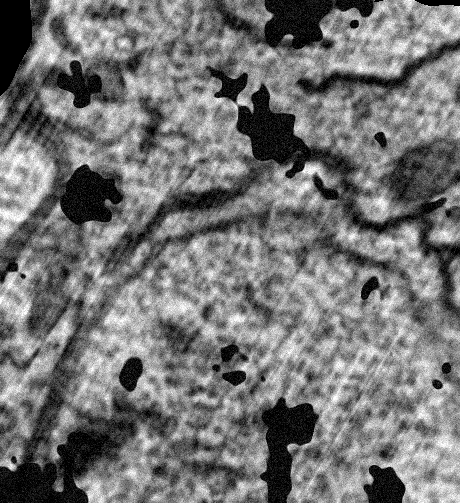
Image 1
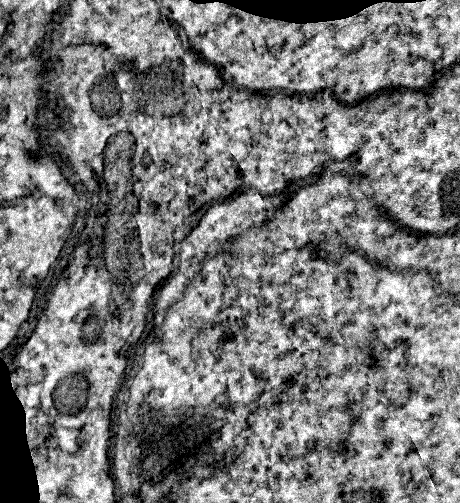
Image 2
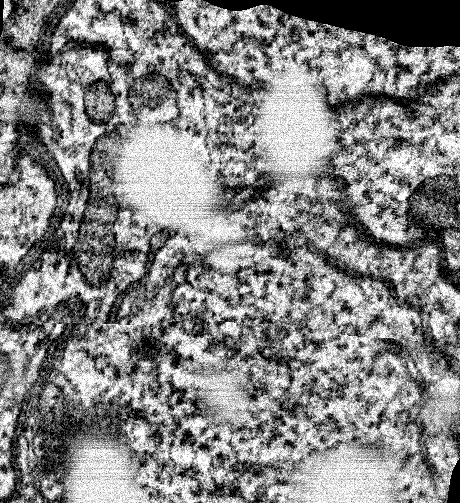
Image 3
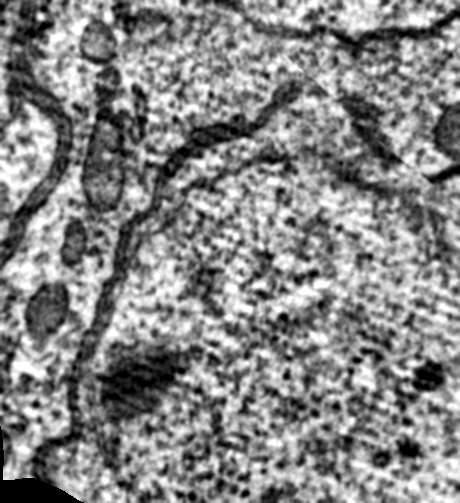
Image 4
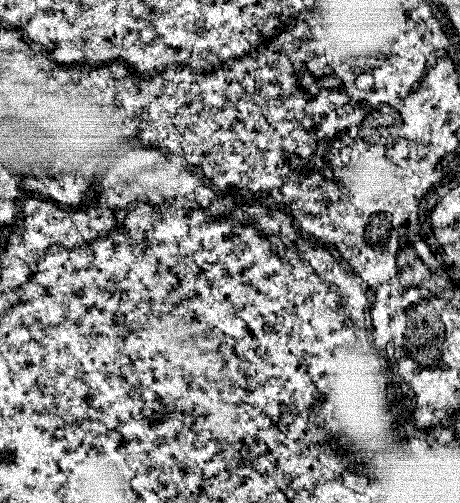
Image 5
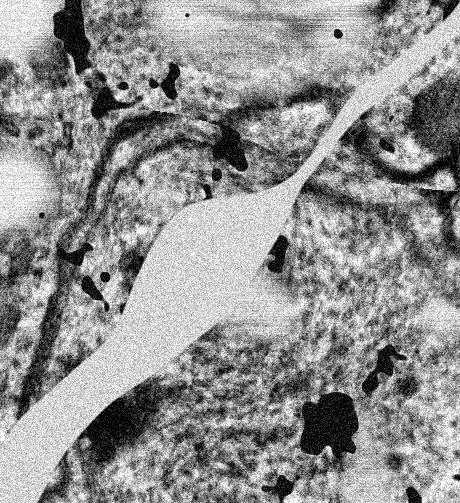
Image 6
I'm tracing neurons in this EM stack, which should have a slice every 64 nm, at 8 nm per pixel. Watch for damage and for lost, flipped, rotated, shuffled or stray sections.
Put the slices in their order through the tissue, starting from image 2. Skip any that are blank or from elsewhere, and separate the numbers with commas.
2, 3, 4, 6, 1, 5

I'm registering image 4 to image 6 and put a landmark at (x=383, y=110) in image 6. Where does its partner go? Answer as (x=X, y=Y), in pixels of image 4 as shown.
(x=412, y=116)

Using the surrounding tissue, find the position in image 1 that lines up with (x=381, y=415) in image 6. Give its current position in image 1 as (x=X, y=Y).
(x=356, y=474)

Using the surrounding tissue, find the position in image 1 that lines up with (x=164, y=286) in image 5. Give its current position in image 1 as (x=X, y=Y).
(x=281, y=295)

